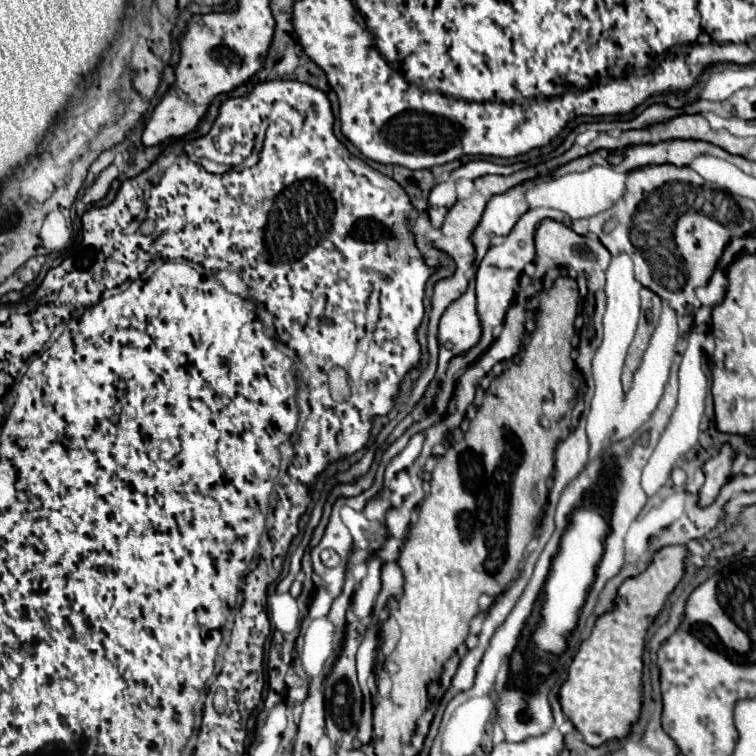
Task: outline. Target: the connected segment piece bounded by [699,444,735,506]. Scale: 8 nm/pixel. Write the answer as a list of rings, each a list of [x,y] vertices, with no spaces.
[[[725,444],[717,456],[713,456],[711,460],[705,462],[705,484],[699,490],[699,504],[701,506],[709,506],[717,498],[721,486],[731,476],[733,460],[735,460],[735,452],[731,450],[729,444]]]

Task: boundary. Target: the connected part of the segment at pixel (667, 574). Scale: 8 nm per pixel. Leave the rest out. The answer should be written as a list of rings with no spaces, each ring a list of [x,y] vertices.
[[[683,546],[657,550],[641,574],[627,578],[617,588],[613,610],[597,618],[589,638],[583,640],[575,654],[567,680],[559,688],[559,704],[589,746],[601,746],[611,738],[623,738],[629,734],[629,726],[639,718],[645,634],[649,624],[663,610],[663,602],[681,580],[685,556],[687,552]]]

